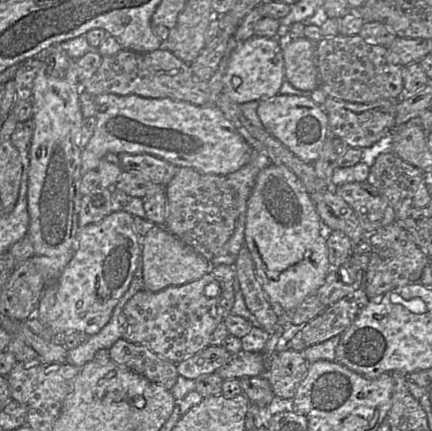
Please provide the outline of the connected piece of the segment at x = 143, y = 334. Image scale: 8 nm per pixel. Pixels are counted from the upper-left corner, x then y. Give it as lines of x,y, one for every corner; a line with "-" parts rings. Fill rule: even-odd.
207,273
198,280
195,280
195,281
189,282
187,284
180,285
180,286
169,286
158,292
150,292
149,290
146,290
146,289
140,290
124,306
124,309
123,309
124,324
123,324
122,338
124,338
125,340
127,340
133,344
145,346
148,349
150,349
152,352
154,352
155,354
157,354
157,355
161,356
162,358
165,358
175,364
183,361
186,358
193,356
194,354
203,350
204,348
209,346
210,338
211,338
213,331
216,329
216,327
218,326
219,323
223,322
224,316
227,313
222,308
221,303
220,303
220,298
221,298
221,287
220,286
219,286
220,295
213,297
213,298
207,297
205,295
204,290
205,290
206,286
208,286
209,284
212,284
212,283
218,283
218,281
215,279
215,277
212,274

